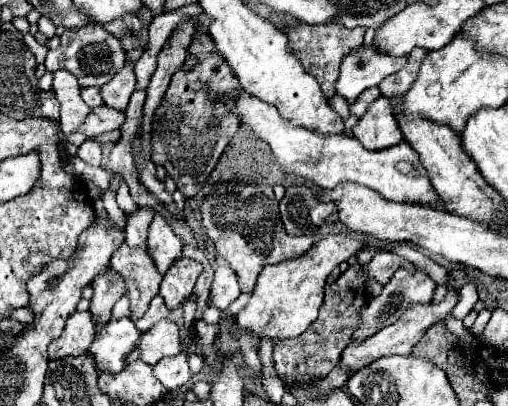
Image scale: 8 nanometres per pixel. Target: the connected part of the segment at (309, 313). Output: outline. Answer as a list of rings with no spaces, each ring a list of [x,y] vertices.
[[[327,235],[319,243],[315,243],[303,257],[289,259],[289,261],[279,263],[279,265],[267,265],[257,279],[257,285],[253,289],[249,303],[237,313],[237,325],[243,327],[245,331],[255,331],[259,335],[259,339],[265,337],[271,343],[299,337],[317,319],[317,311],[323,303],[323,287],[325,287],[329,273],[333,269],[337,269],[343,261],[347,261],[351,255],[355,255],[359,249],[363,249],[363,241],[353,239],[351,235]]]

